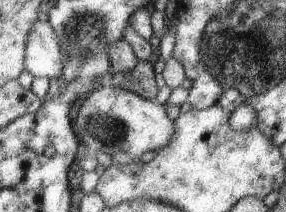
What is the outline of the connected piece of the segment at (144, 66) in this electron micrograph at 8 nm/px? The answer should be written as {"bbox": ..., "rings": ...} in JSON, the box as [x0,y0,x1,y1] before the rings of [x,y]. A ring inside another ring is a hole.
{"bbox":[111,61,159,101],"rings":[[[139,61],[133,71],[116,73],[111,83],[115,87],[126,89],[153,101],[159,93],[158,84],[156,84],[156,70],[150,61]]]}

